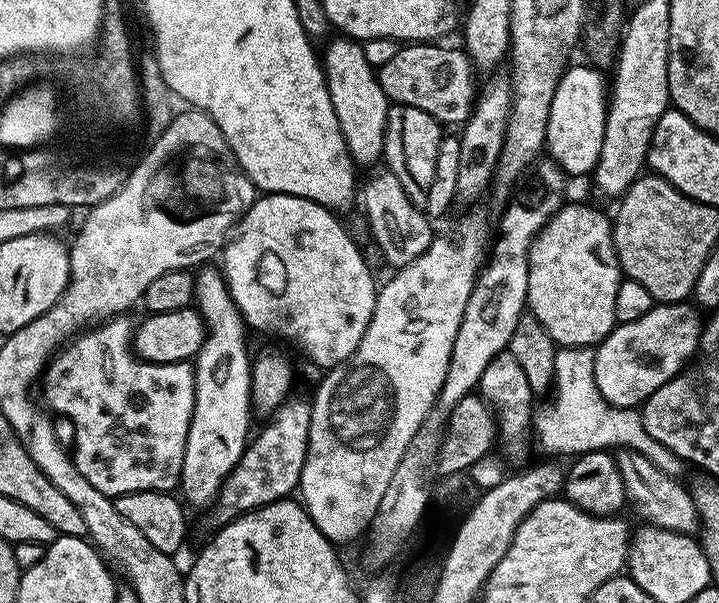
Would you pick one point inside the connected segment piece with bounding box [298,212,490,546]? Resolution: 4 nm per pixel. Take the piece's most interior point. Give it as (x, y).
(364, 413)

